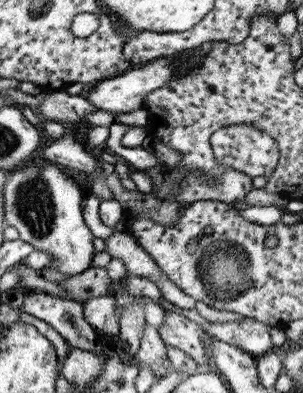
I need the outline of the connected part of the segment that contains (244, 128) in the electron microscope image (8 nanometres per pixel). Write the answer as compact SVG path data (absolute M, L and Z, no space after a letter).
M247 123L231 124L217 129L210 136L210 145L217 163L233 167L251 178L254 176L267 178L275 168L279 156L279 149L273 137Z

